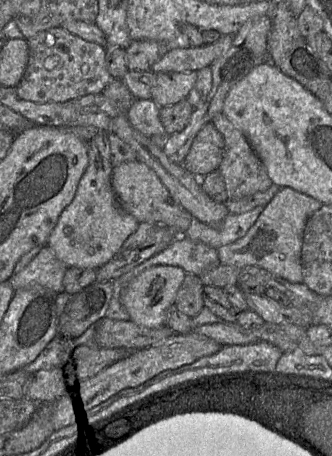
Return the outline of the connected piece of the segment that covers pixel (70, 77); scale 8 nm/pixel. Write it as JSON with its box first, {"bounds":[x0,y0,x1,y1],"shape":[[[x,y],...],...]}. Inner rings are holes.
{"bounds":[17,26,113,103],"shape":[[[62,26],[37,33],[28,39],[28,44],[28,64],[22,80],[17,86],[18,96],[22,99],[37,103],[64,103],[88,94],[102,92],[107,88],[113,78],[109,70],[108,53],[106,49],[98,43],[87,41],[74,35]]]}

